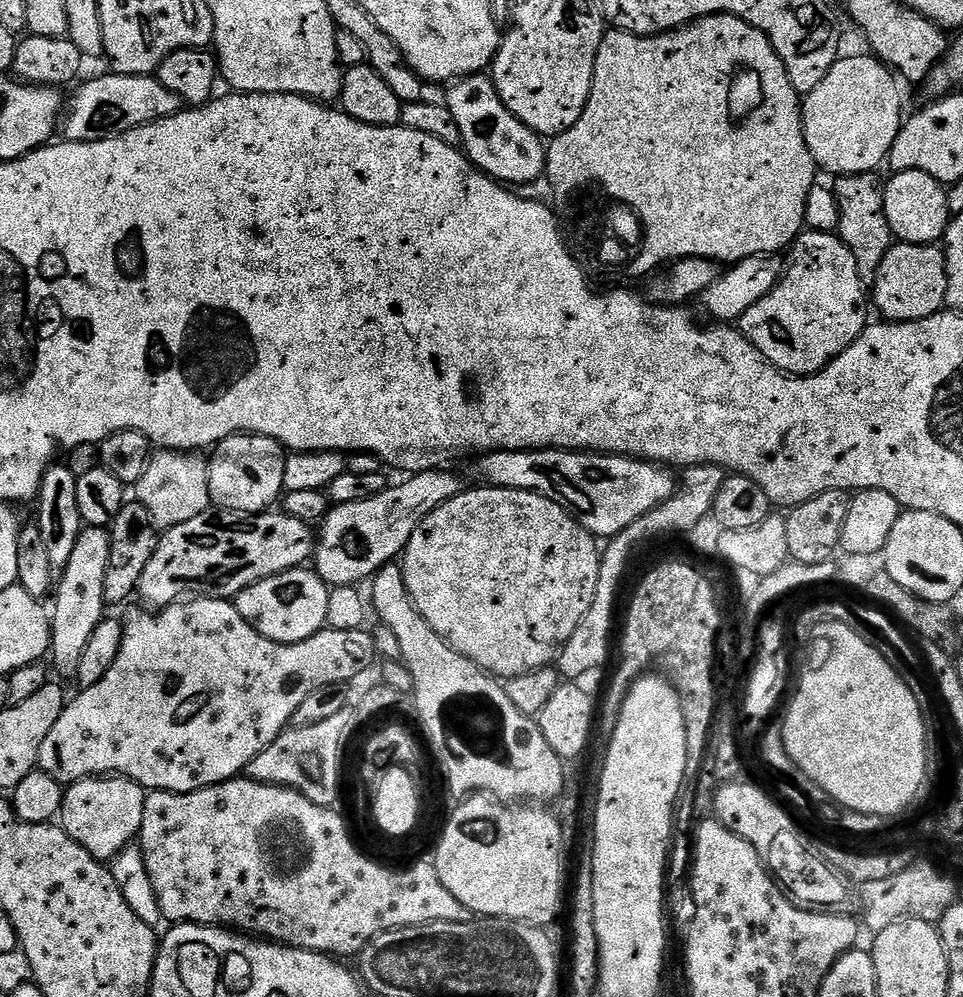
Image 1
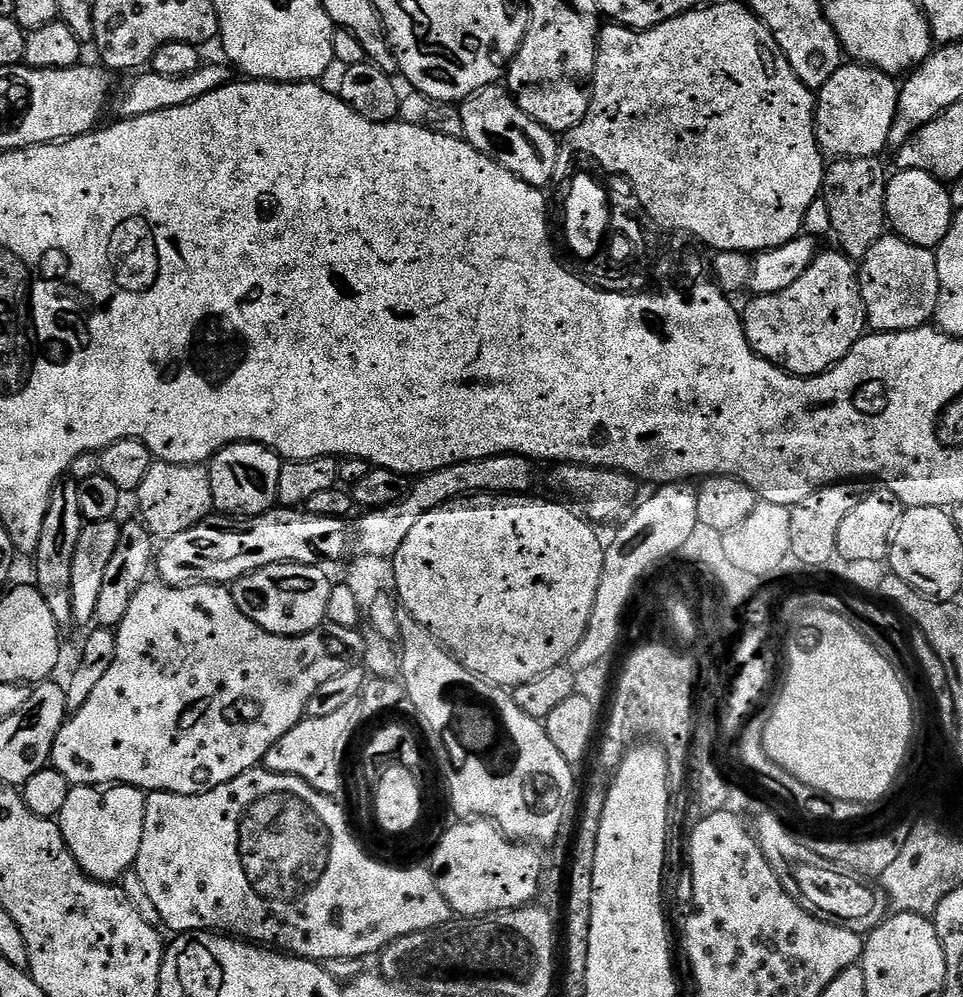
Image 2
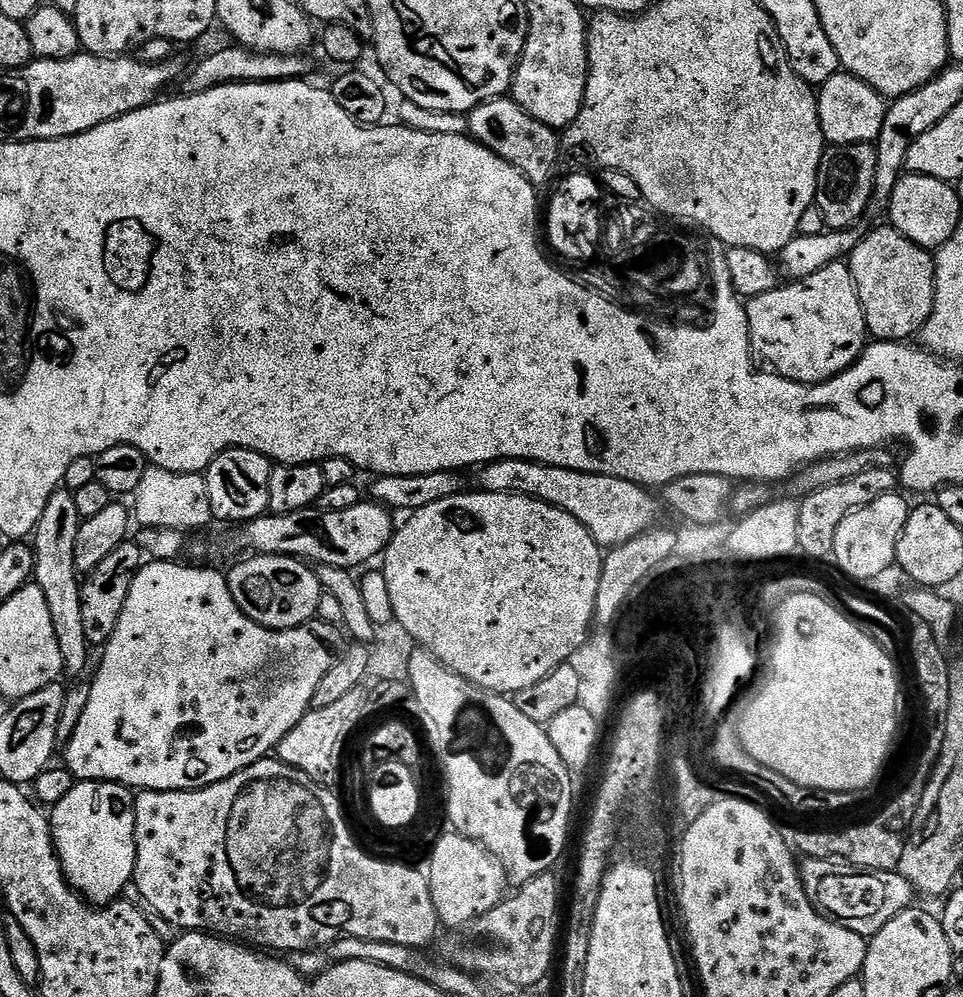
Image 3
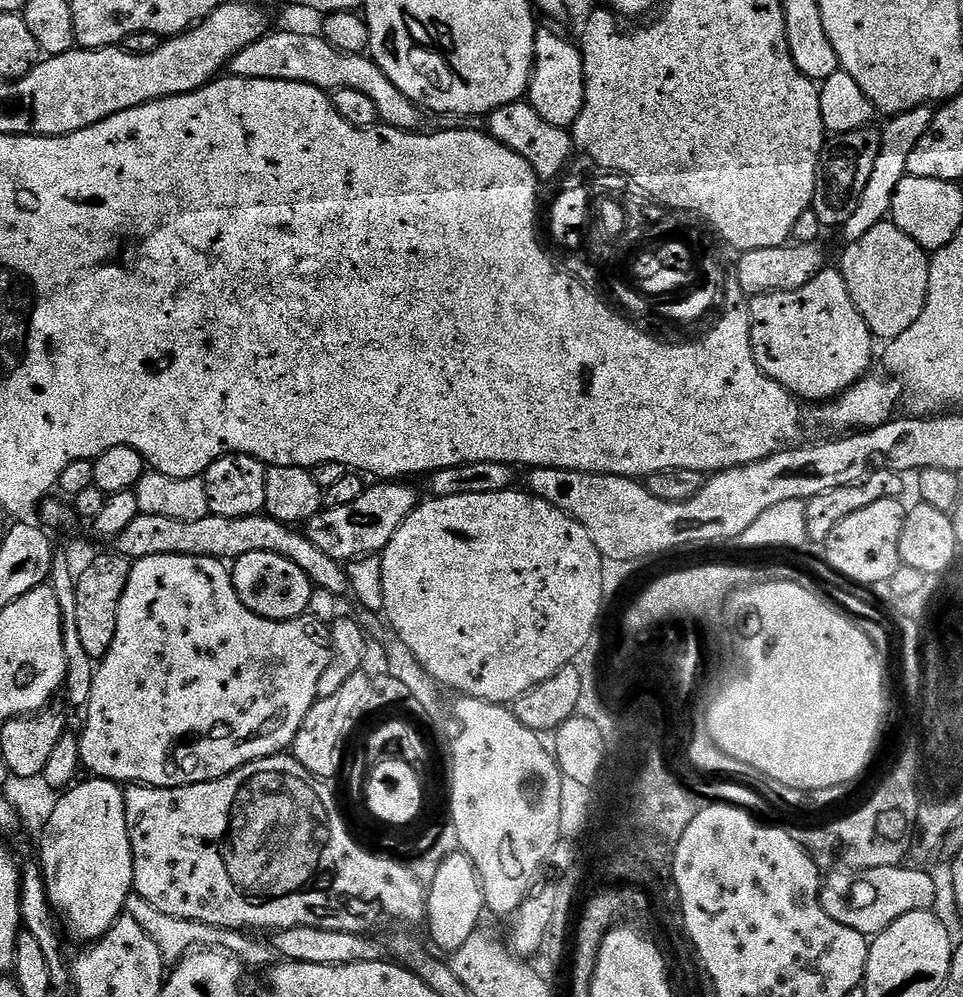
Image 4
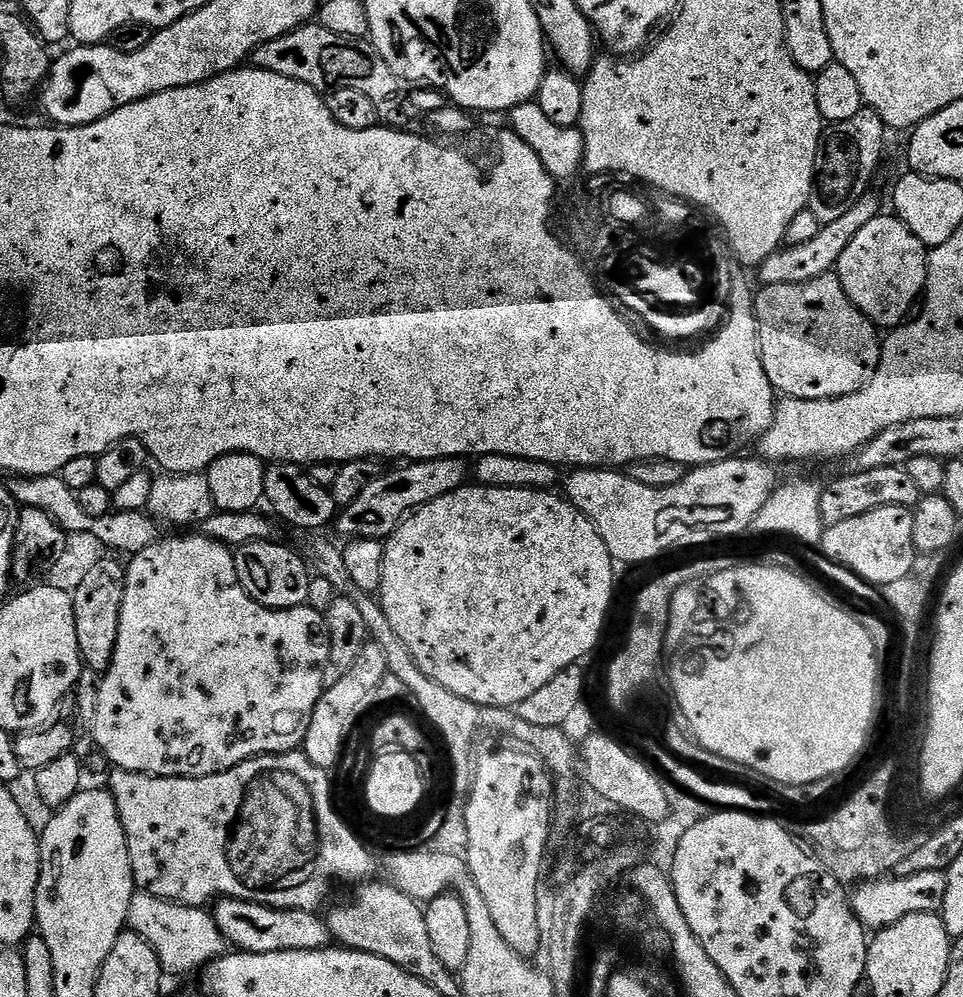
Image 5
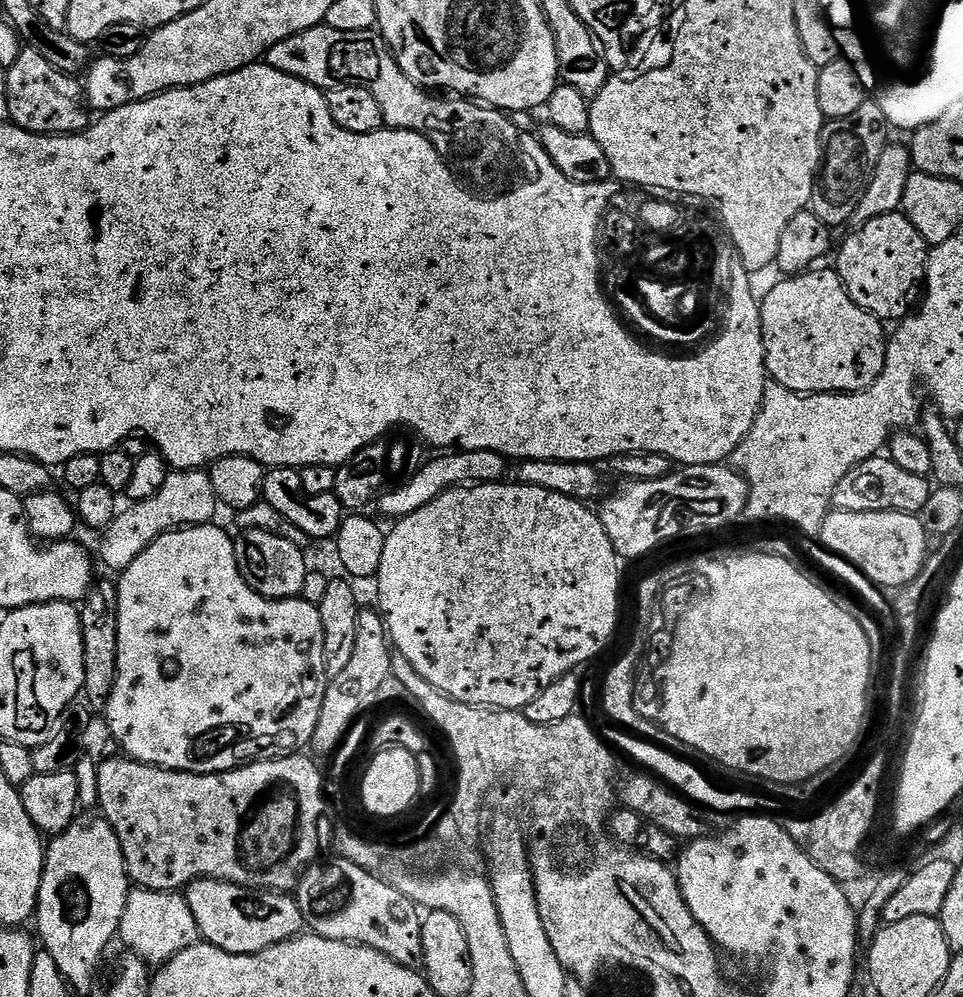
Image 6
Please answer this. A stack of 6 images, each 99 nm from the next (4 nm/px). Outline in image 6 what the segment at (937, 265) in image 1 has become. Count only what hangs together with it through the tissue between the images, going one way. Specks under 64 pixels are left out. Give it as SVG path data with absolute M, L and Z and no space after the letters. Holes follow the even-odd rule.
M903 211L882 214L882 218L874 218L852 231L856 232L841 242L834 263L835 272L846 286L846 294L881 322L905 319L922 296L922 285L928 275L929 244L910 226Z

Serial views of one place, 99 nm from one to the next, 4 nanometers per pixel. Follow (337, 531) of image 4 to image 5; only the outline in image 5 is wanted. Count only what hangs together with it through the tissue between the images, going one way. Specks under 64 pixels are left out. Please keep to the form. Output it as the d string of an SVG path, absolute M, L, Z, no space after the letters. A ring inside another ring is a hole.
M460 458L418 460L397 467L400 468L397 472L385 471L375 480L371 480L366 490L362 490L362 494L358 494L358 498L354 498L354 502L339 513L334 528L337 528L344 538L383 541L417 508L434 502L434 498L442 498L454 490L465 487L470 480L470 468L464 464L467 463Z

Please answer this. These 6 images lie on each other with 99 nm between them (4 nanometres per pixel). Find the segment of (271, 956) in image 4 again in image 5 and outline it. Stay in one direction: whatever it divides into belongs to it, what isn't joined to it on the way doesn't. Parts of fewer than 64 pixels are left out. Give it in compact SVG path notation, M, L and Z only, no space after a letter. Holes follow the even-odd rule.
M137 891L132 896L127 927L155 951L165 975L180 976L196 967L199 969L220 959L228 950L228 943L209 911L204 908L182 907L181 904L154 898L142 891Z

